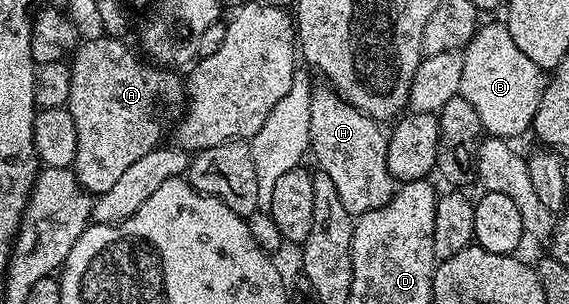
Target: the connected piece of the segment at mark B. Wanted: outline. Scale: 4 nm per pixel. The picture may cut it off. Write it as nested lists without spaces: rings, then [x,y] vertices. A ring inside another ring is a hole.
[[[501,21],[479,25],[464,48],[459,95],[476,108],[483,131],[489,137],[515,140],[525,130],[527,133],[533,127],[536,108],[540,108],[540,96],[547,81],[543,70],[516,48],[512,32],[508,32]]]

